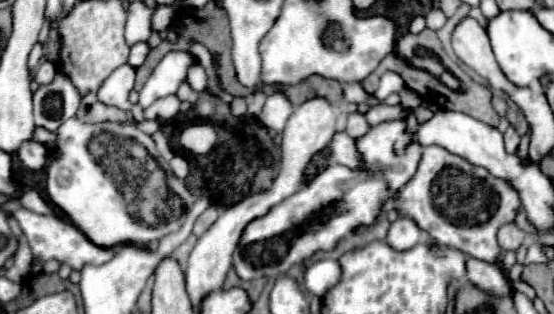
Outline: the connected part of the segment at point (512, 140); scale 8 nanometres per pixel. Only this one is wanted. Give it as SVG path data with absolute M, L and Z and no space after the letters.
M509 125L507 127L507 131L505 131L505 149L509 151L509 153L515 153L517 151L517 147L519 147L519 133L517 133L517 129L513 127L513 125Z

